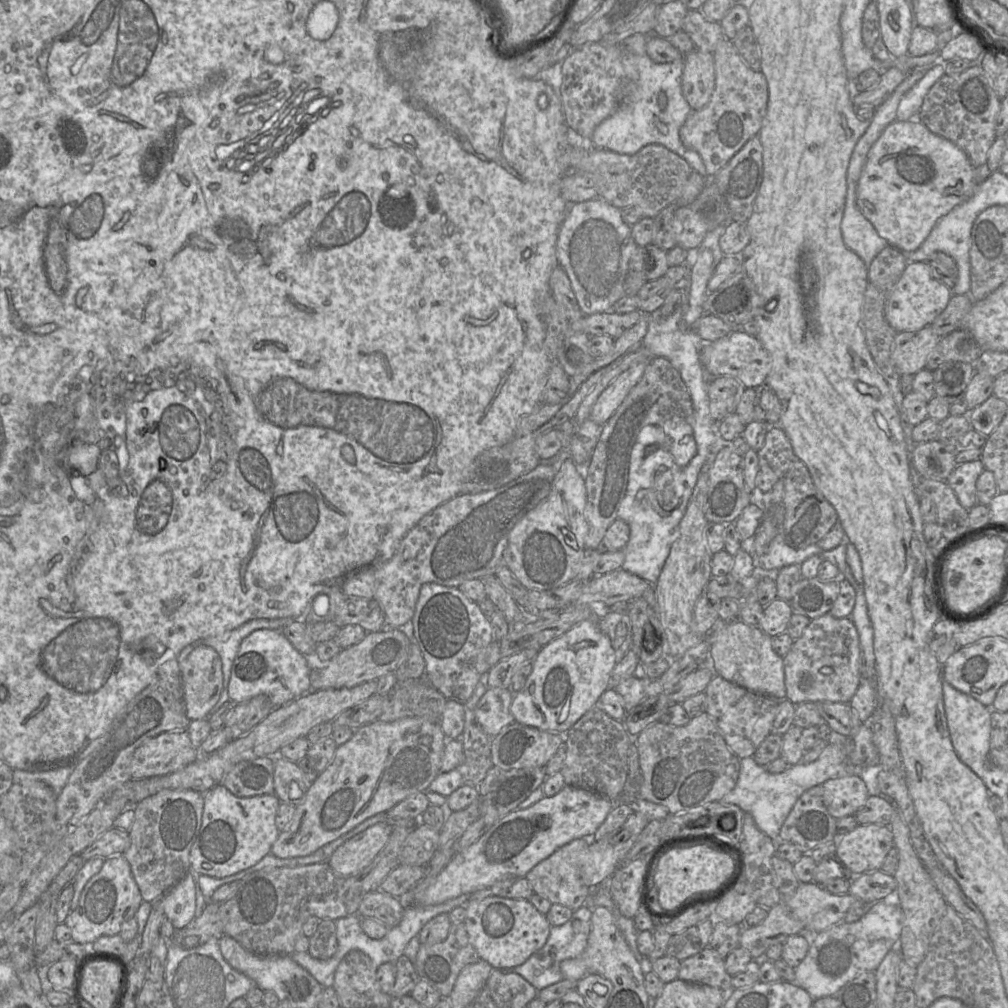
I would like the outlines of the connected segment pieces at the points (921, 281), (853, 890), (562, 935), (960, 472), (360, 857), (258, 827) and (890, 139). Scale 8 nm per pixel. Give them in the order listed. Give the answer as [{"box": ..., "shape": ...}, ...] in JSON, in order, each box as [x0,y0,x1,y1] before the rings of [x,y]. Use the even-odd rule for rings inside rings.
[{"box":[884,262,951,332],"shape":[[[909,262],[888,296],[884,315],[897,332],[920,330],[933,323],[947,307],[951,297],[951,289],[933,277],[926,262]]]},{"box":[849,870,896,905],"shape":[[[878,870],[854,876],[850,882],[849,894],[864,905],[871,905],[891,895],[896,889],[894,877]]]},{"box":[499,905,592,991],"shape":[[[584,905],[581,906],[573,912],[571,918],[566,923],[561,926],[551,926],[549,937],[544,946],[531,955],[523,964],[516,967],[502,968],[499,970],[501,970],[504,974],[519,974],[531,985],[533,985],[537,991],[564,980],[564,976],[560,969],[560,963],[565,959],[579,957],[585,950],[591,930],[592,912],[592,909]],[[576,919],[582,921],[582,927],[578,933],[575,933],[572,929],[572,924]]]},{"box":[946,460,984,510],"shape":[[[981,460],[958,464],[946,481],[967,510],[977,504],[976,481],[984,470]]]},{"box":[328,822,391,876],"shape":[[[391,822],[377,823],[339,846],[328,860],[329,866],[343,876],[351,876],[372,863],[388,842]]]},{"box":[190,784,280,878],"shape":[[[222,784],[216,785],[203,794],[204,809],[200,828],[190,850],[190,866],[199,874],[224,878],[250,868],[271,853],[280,831],[276,826],[276,815],[280,800],[275,794],[253,797],[237,797]]]},{"box":[857,119,977,252],"shape":[[[919,119],[896,120],[868,153],[857,185],[857,206],[888,245],[913,252],[941,217],[972,197],[977,187],[974,170],[962,149],[932,133]]]}]

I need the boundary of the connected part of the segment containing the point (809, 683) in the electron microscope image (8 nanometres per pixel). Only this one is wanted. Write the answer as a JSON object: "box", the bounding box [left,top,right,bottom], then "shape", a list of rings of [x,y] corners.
{"box":[783,613,862,705],"shape":[[[830,613],[822,615],[818,618],[812,619],[809,625],[806,627],[803,635],[794,640],[791,649],[783,657],[784,673],[785,673],[785,687],[786,687],[786,699],[794,705],[799,705],[805,702],[820,703],[820,702],[834,702],[834,703],[849,703],[856,690],[858,689],[862,681],[862,649],[860,645],[858,631],[850,617],[836,618]]]}

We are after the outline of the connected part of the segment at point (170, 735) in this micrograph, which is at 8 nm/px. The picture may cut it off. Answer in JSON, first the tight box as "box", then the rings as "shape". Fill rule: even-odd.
{"box":[130,730,199,780],"shape":[[[187,730],[161,733],[135,750],[130,763],[131,780],[174,773],[194,762],[199,755]]]}

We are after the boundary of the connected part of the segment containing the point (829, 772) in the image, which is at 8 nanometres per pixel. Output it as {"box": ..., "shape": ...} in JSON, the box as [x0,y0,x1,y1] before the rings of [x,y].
{"box":[719,736,866,841],"shape":[[[836,736],[820,757],[812,763],[799,762],[782,773],[773,774],[756,763],[753,757],[740,759],[740,771],[735,787],[719,802],[734,804],[752,816],[756,826],[774,841],[779,841],[780,829],[800,796],[814,786],[821,786],[832,778],[861,775],[866,767],[849,763],[845,755],[846,736]]]}

